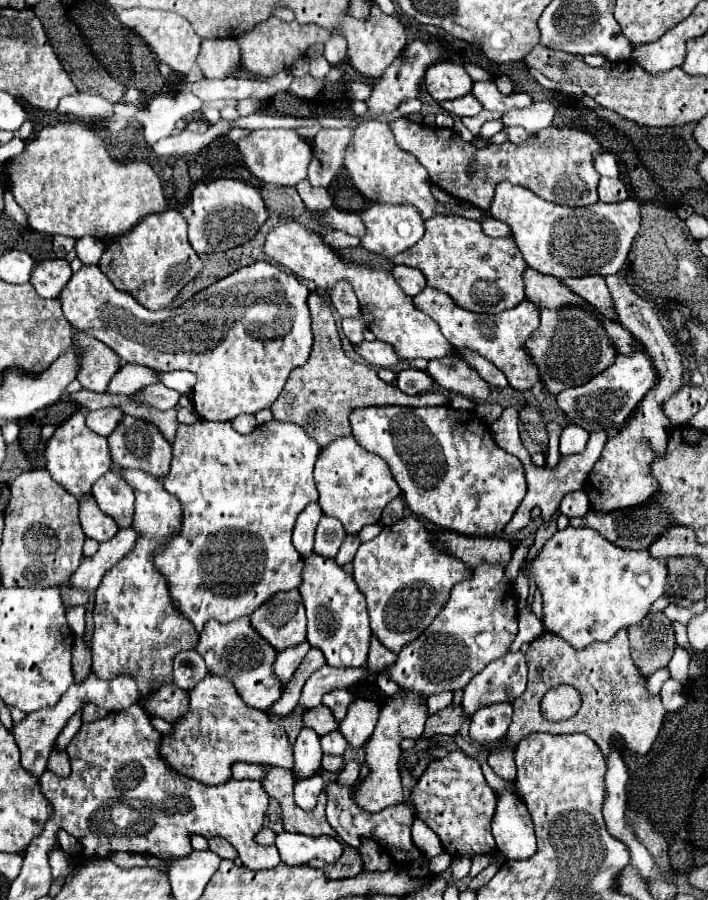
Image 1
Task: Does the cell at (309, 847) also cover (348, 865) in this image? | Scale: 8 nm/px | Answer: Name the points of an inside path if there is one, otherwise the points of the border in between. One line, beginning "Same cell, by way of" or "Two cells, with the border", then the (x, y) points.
Two cells, with the border (311, 861), (319, 859), (327, 864), (338, 862), (338, 859), (341, 859), (343, 855), (343, 847), (340, 840)

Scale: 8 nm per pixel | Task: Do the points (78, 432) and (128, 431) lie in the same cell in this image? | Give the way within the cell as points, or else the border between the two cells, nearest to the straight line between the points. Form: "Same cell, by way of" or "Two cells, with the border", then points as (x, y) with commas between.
Two cells, with the border (107, 437), (107, 440), (109, 441), (109, 448), (111, 451), (112, 467)

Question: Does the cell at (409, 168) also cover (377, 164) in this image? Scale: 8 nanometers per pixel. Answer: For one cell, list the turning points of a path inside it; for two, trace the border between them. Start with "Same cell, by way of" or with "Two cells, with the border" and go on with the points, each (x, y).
Same cell, by way of (385, 174)

